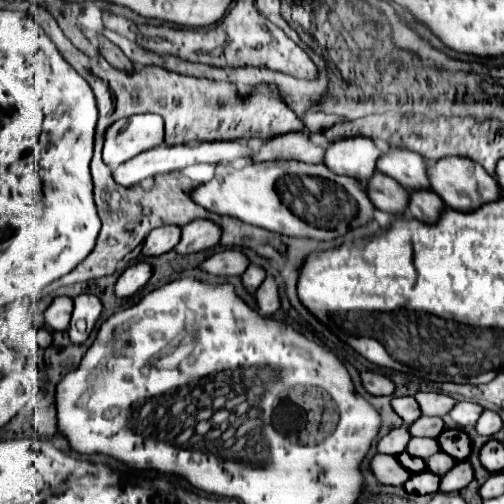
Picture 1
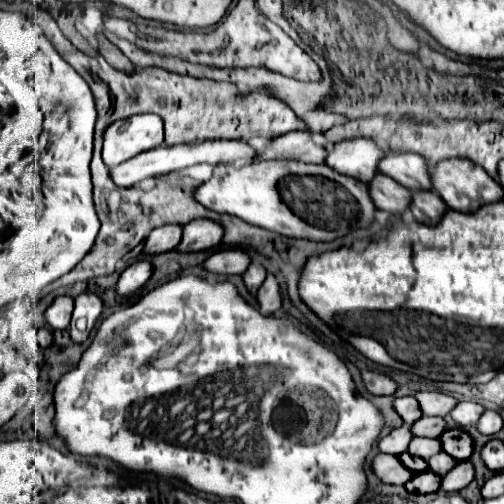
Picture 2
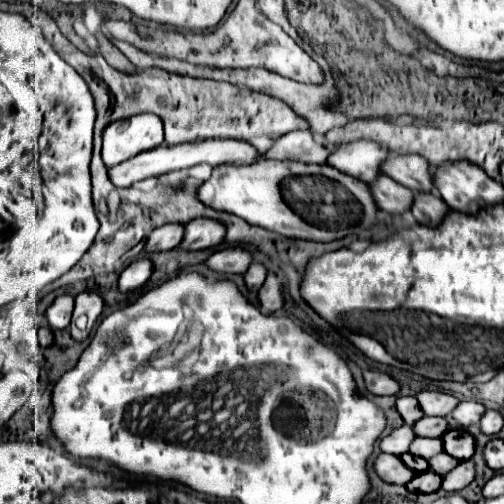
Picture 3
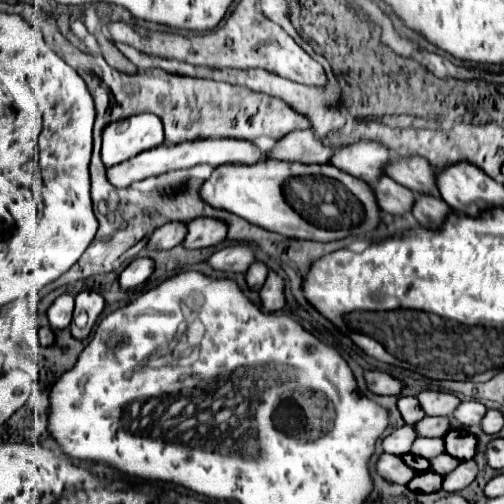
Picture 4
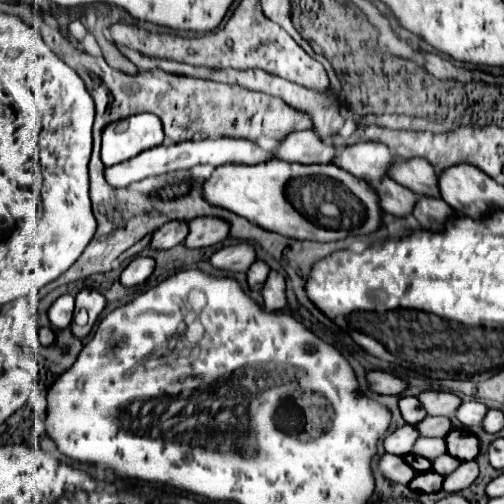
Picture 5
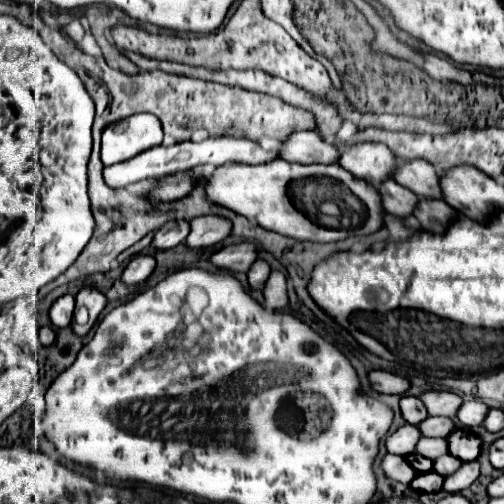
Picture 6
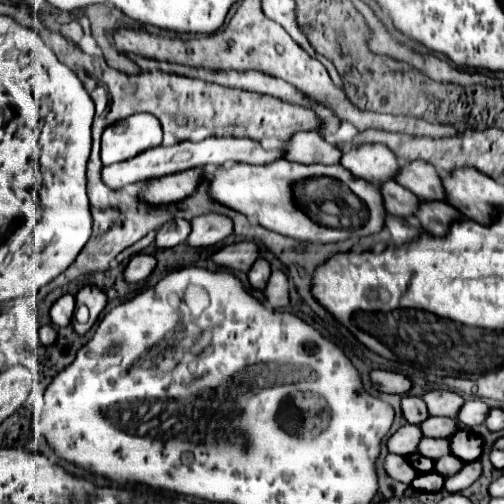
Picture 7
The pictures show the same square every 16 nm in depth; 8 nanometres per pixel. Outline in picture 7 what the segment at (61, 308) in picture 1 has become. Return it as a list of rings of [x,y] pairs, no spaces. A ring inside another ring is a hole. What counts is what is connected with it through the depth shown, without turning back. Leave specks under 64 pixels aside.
[[[64,294],[60,296],[52,308],[50,308],[50,320],[54,326],[62,328],[62,326],[68,326],[74,318],[74,296],[72,294]]]

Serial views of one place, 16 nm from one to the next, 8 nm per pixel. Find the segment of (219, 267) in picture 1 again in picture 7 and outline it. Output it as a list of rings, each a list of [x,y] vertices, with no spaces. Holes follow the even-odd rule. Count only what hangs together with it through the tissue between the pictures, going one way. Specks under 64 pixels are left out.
[[[238,242],[218,250],[212,256],[212,262],[216,266],[222,266],[234,272],[248,272],[250,266],[256,262],[256,258],[258,258],[258,246],[254,242]]]

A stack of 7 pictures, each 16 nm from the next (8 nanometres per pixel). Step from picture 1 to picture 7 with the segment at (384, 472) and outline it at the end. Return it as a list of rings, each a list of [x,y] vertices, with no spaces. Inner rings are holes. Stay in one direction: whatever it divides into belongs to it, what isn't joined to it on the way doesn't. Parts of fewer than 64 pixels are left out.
[[[388,454],[384,460],[384,470],[390,478],[402,482],[402,484],[410,484],[416,478],[416,470],[408,464],[406,458],[398,456],[398,454]]]

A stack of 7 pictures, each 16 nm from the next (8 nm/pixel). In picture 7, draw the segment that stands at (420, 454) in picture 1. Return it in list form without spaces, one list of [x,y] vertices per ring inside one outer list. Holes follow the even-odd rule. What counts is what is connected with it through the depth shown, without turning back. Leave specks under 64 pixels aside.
[[[422,438],[416,452],[426,458],[432,458],[432,460],[446,456],[448,454],[448,438]]]

